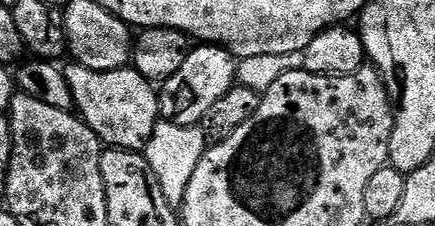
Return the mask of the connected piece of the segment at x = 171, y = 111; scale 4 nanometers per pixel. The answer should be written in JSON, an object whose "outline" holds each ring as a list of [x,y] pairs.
{"outline":[[[199,43],[181,63],[177,75],[162,82],[159,89],[159,112],[164,122],[181,127],[199,127],[206,122],[217,99],[237,83],[237,59],[222,45]]]}

